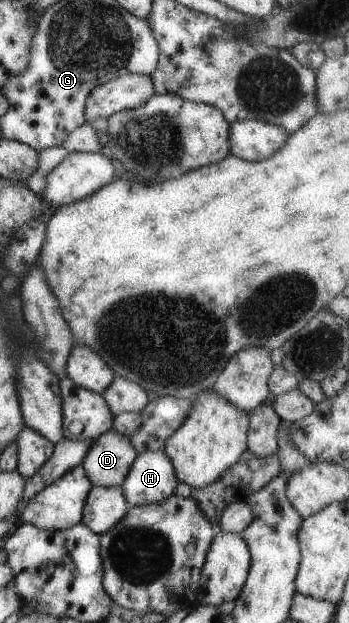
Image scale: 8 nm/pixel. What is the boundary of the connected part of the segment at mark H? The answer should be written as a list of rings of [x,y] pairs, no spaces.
[[[163,450],[141,451],[121,484],[129,506],[163,502],[177,486],[173,465]]]

